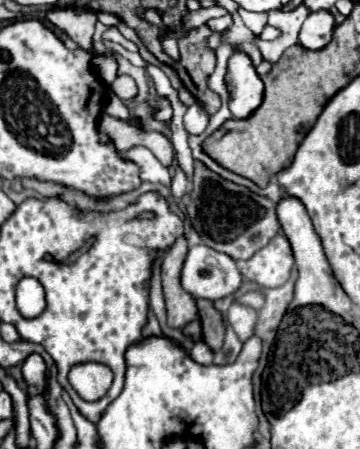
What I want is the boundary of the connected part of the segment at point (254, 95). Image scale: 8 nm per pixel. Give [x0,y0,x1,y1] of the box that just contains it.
[226,52,264,120]

